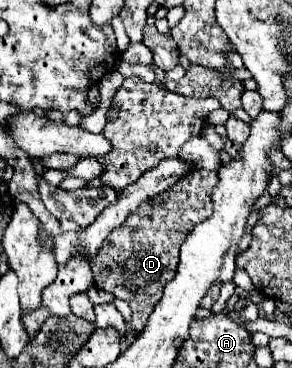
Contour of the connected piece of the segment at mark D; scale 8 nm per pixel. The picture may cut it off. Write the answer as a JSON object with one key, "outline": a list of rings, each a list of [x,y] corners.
{"outline":[[[196,169],[184,175],[176,185],[172,185],[172,189],[160,193],[160,197],[144,201],[144,205],[124,221],[124,225],[116,227],[108,235],[108,241],[104,241],[100,253],[92,259],[90,267],[94,273],[94,285],[130,305],[130,325],[134,329],[144,329],[148,315],[156,301],[160,301],[164,285],[174,277],[184,237],[194,229],[194,225],[212,215],[212,189],[218,179],[218,171],[208,169]]]}

